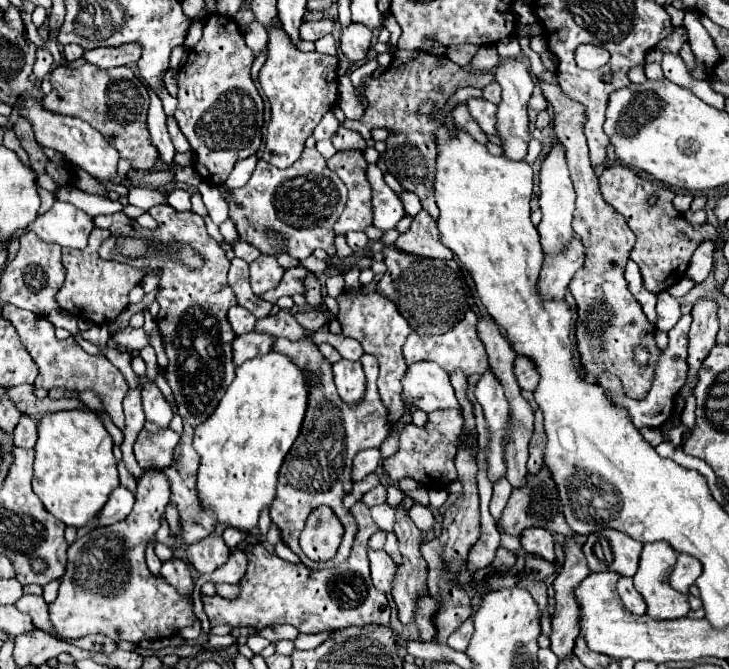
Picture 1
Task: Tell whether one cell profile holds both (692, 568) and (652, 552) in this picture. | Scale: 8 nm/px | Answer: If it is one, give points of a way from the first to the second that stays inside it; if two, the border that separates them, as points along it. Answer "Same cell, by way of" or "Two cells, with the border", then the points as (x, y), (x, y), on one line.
Two cells, with the border (678, 554), (677, 562), (673, 570), (670, 570), (667, 580), (670, 588), (674, 589), (674, 592), (679, 592), (683, 595), (688, 594)

